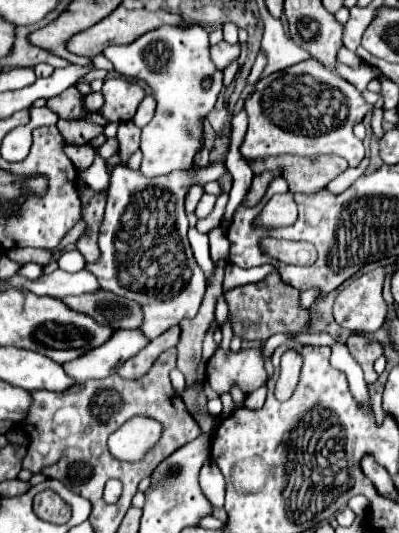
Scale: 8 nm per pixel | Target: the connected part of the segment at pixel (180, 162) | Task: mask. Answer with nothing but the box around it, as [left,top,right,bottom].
[103,25,223,177]

